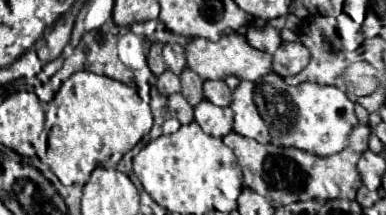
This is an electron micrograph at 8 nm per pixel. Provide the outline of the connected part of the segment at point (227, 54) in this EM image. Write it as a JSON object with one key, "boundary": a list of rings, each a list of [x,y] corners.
{"boundary":[[[240,33],[224,35],[216,43],[208,41],[208,39],[200,39],[200,37],[192,39],[186,47],[186,59],[188,59],[188,67],[192,71],[196,71],[202,79],[226,79],[228,75],[234,75],[238,79],[256,81],[272,71],[272,55],[252,49],[248,45],[246,37]]]}

